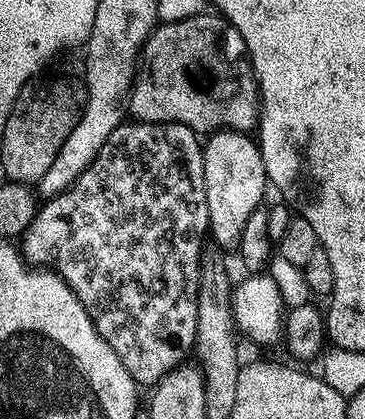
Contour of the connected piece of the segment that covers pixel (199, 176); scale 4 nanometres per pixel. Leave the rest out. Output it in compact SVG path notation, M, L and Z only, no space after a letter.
M137 121L123 122L104 141L100 153L90 162L88 169L76 177L76 181L66 191L59 195L47 198L34 214L32 225L20 237L20 249L31 264L41 265L43 268L52 268L55 275L76 293L76 297L84 305L84 309L94 322L94 328L112 345L112 353L120 357L124 369L139 385L157 385L168 372L181 366L187 359L186 354L194 351L194 342L198 332L198 282L202 272L202 238L207 238L210 231L208 217L208 197L206 196L206 182L204 181L204 161L202 160L203 144L198 143L199 136L192 129L182 123L139 123Z

